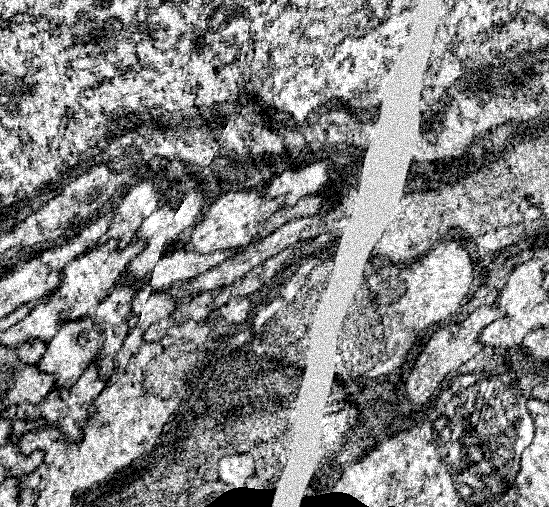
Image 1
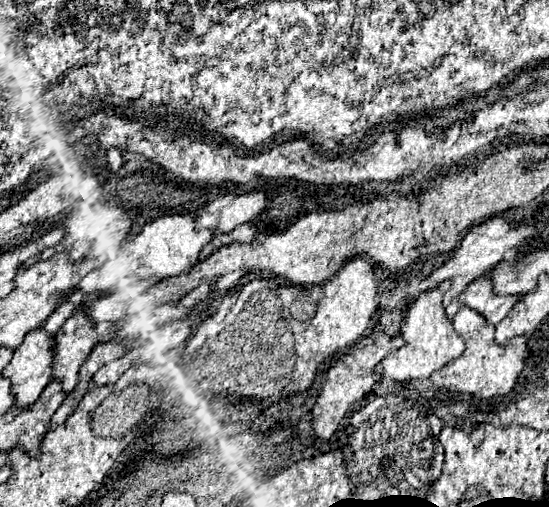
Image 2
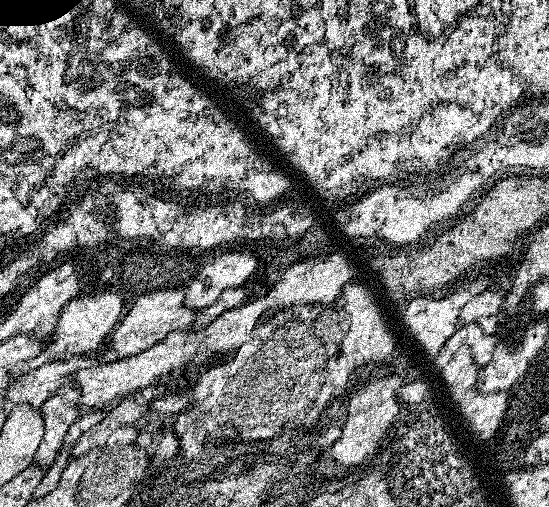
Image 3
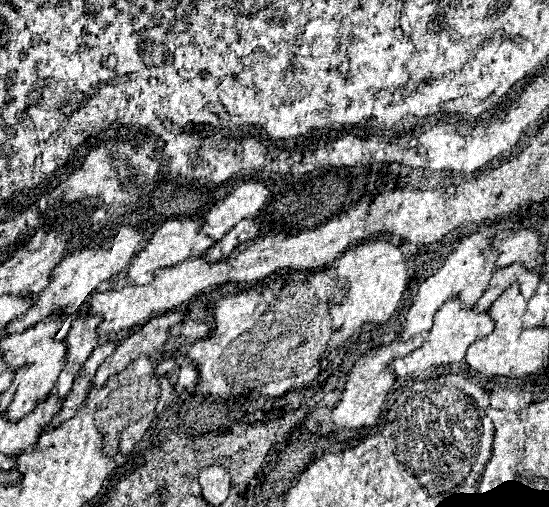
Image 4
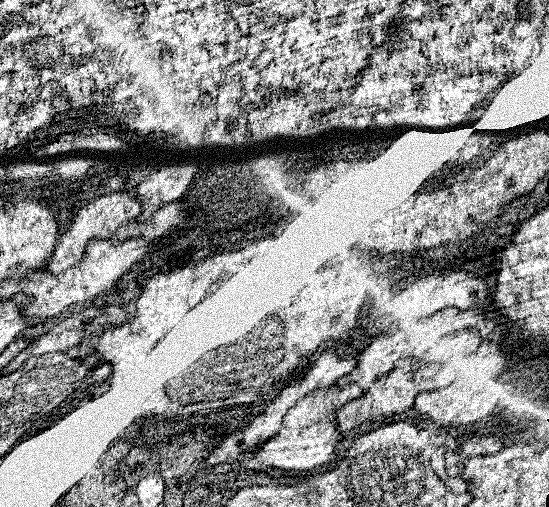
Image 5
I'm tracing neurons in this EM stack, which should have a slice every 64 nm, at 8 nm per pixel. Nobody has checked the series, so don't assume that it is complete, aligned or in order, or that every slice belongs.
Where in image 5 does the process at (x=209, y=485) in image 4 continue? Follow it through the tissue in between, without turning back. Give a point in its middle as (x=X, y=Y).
(x=151, y=489)

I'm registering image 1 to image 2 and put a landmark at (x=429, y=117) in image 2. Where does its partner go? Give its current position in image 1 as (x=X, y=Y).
(x=495, y=89)

